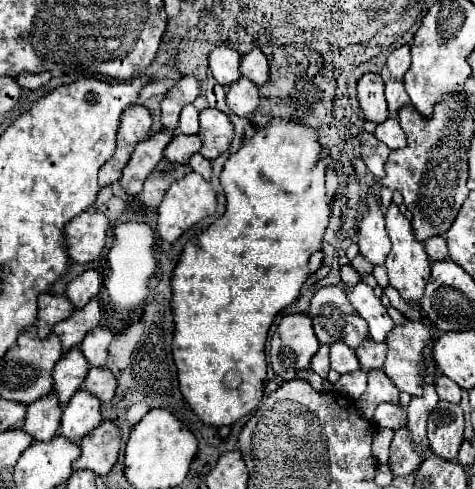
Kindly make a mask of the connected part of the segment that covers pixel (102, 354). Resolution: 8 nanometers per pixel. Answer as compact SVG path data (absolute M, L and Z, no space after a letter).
M99 326L99 328L91 330L91 334L87 334L87 338L83 338L79 348L91 366L103 368L107 362L107 348L109 348L111 340L113 340L113 332Z

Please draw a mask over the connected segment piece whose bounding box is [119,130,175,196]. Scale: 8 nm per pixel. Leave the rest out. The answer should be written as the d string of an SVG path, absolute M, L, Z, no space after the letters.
M161 130L159 134L151 136L149 140L139 142L139 146L135 146L131 160L127 162L127 166L123 168L123 174L119 178L119 184L125 190L125 194L137 196L143 190L145 178L151 174L151 170L155 170L157 162L163 158L165 146L171 142L173 136L175 134L169 130Z

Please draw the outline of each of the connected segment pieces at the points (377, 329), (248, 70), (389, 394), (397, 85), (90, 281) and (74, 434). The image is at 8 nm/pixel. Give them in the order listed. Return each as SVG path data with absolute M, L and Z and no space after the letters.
M357 282L351 288L345 286L345 294L347 294L351 306L369 324L369 336L375 342L383 342L387 332L393 330L395 322L387 314L387 308L381 304L381 300L373 294L373 288L369 288L365 282Z
M251 50L243 60L241 60L241 74L255 82L257 86L263 86L269 80L269 62L261 50Z
M369 370L369 386L365 390L365 394L356 401L360 412L371 420L374 409L381 402L399 402L399 390L397 386L393 386L393 382L387 378L387 374L383 370Z
M385 76L385 96L387 96L387 104L389 104L389 112L391 116L395 118L397 116L397 110L405 104L409 104L409 98L407 98L407 92L405 92L405 84L403 80L397 80L397 78L391 78L391 76Z
M87 270L67 284L65 294L67 294L69 302L73 304L73 308L79 310L99 292L99 288L101 288L101 280L99 280L97 270Z
M77 390L71 402L63 408L59 434L73 444L79 444L95 426L101 424L101 402L85 394L85 390Z

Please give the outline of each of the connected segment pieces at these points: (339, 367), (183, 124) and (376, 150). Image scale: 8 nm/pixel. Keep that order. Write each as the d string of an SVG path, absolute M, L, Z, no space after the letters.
M343 342L331 344L331 368L339 374L351 374L353 370L359 370L355 350L345 346Z
M193 104L183 106L181 118L179 118L179 132L181 132L181 134L197 134L197 132L199 132L197 116L199 116L199 112L195 110Z
M367 132L363 134L363 138L361 138L361 158L377 178L383 178L383 174L385 174L383 164L387 160L389 152L391 150L383 142L379 142L373 134L367 134Z

